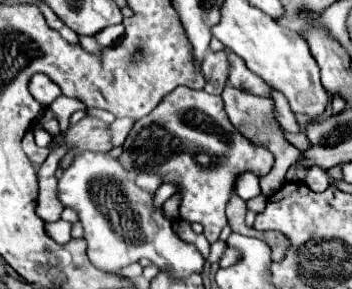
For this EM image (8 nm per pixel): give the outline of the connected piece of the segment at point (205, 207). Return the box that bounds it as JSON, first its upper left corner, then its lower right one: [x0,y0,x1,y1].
[119,87,273,243]

